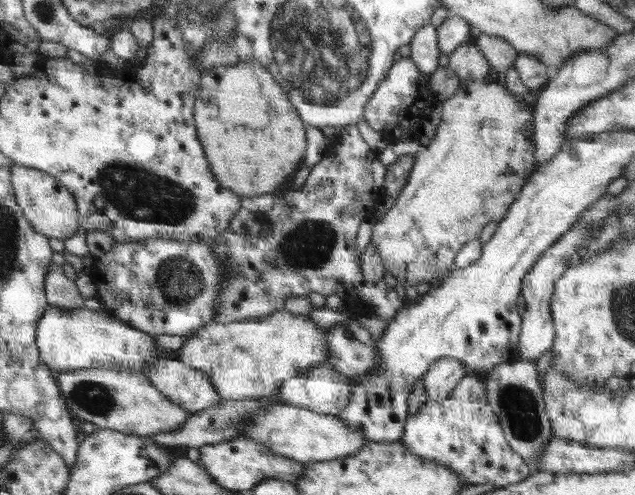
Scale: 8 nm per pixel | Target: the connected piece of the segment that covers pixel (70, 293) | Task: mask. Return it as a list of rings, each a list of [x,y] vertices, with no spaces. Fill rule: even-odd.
[[[59,265],[50,266],[46,277],[46,290],[49,305],[53,304],[69,310],[84,308],[84,298],[76,283],[65,277]]]

